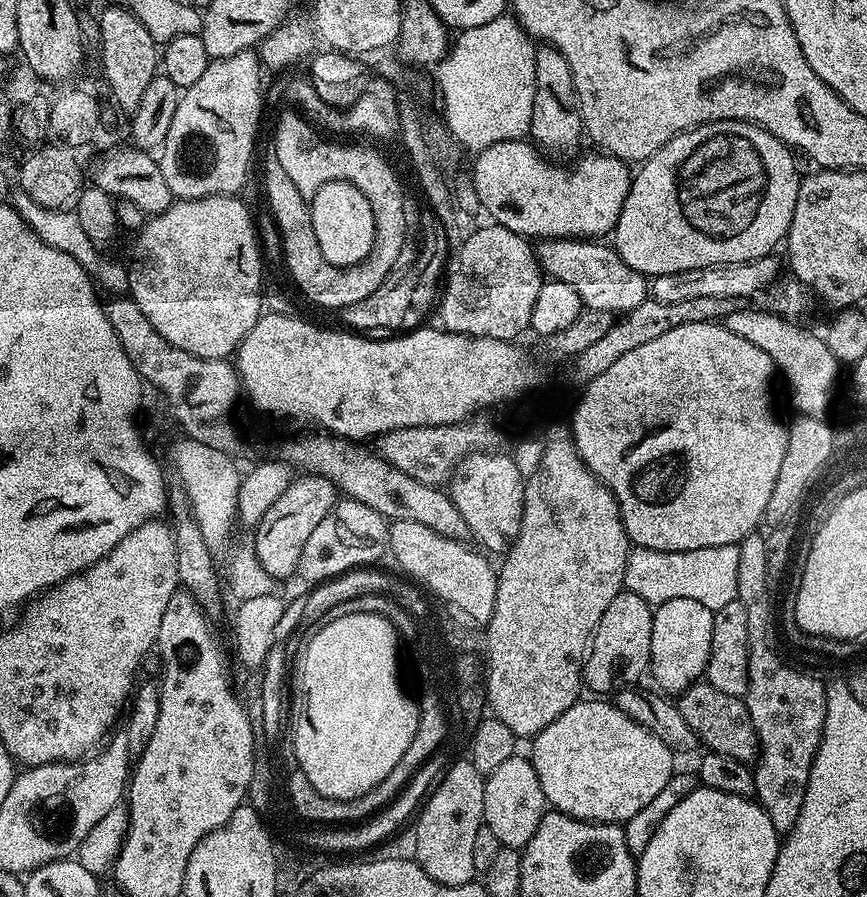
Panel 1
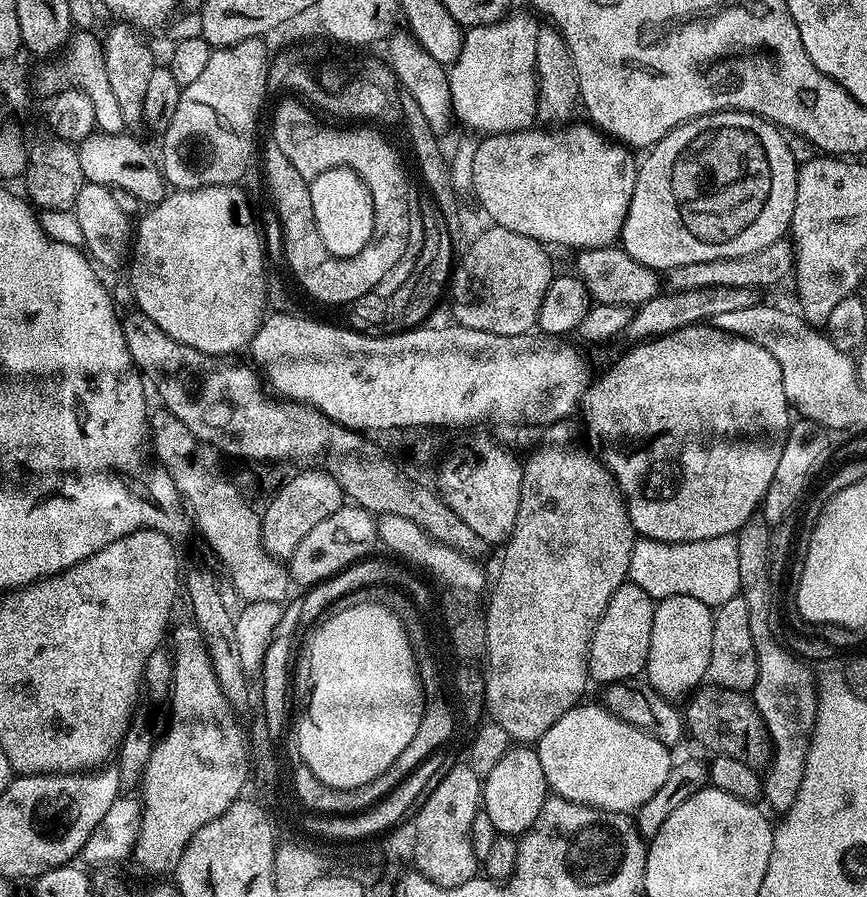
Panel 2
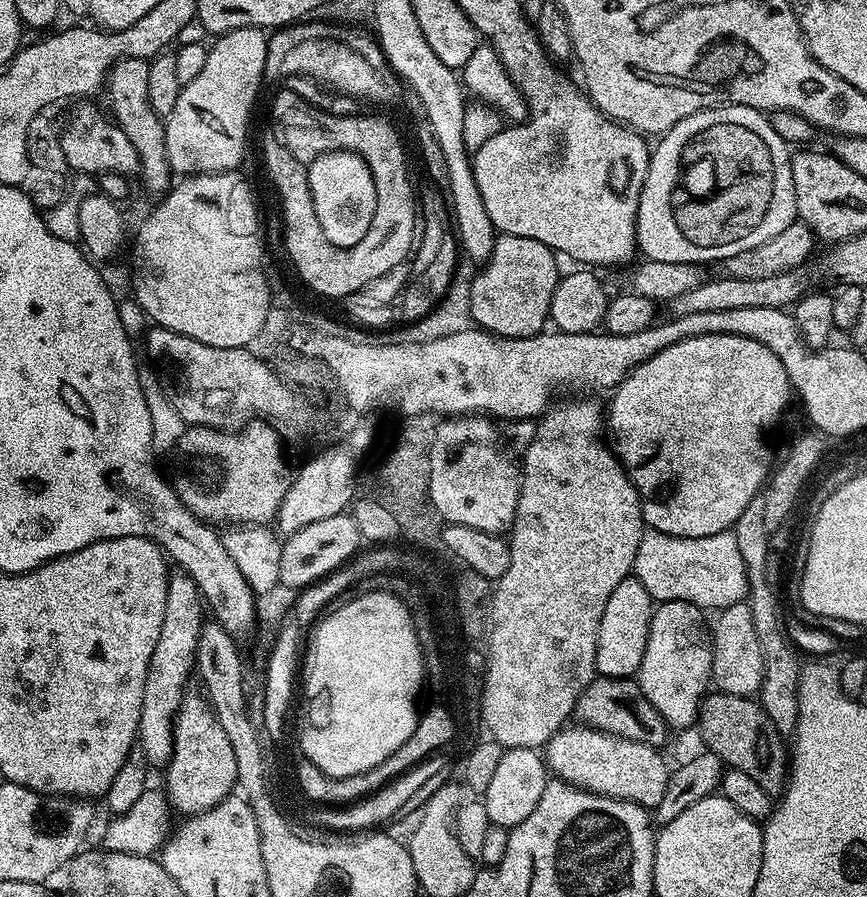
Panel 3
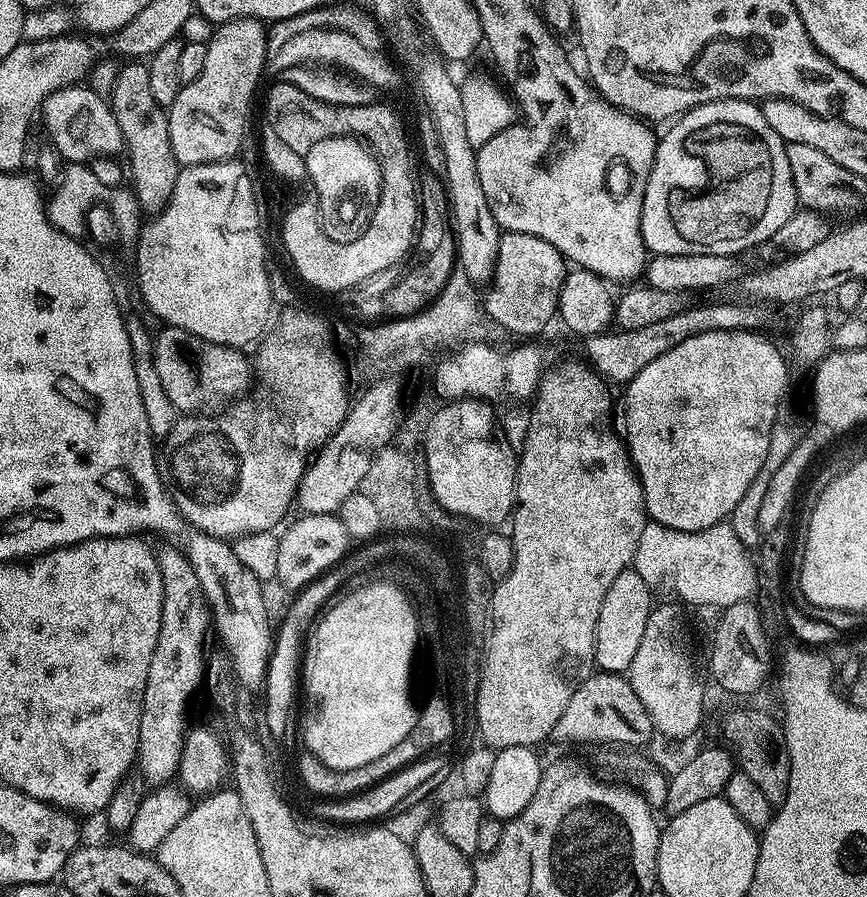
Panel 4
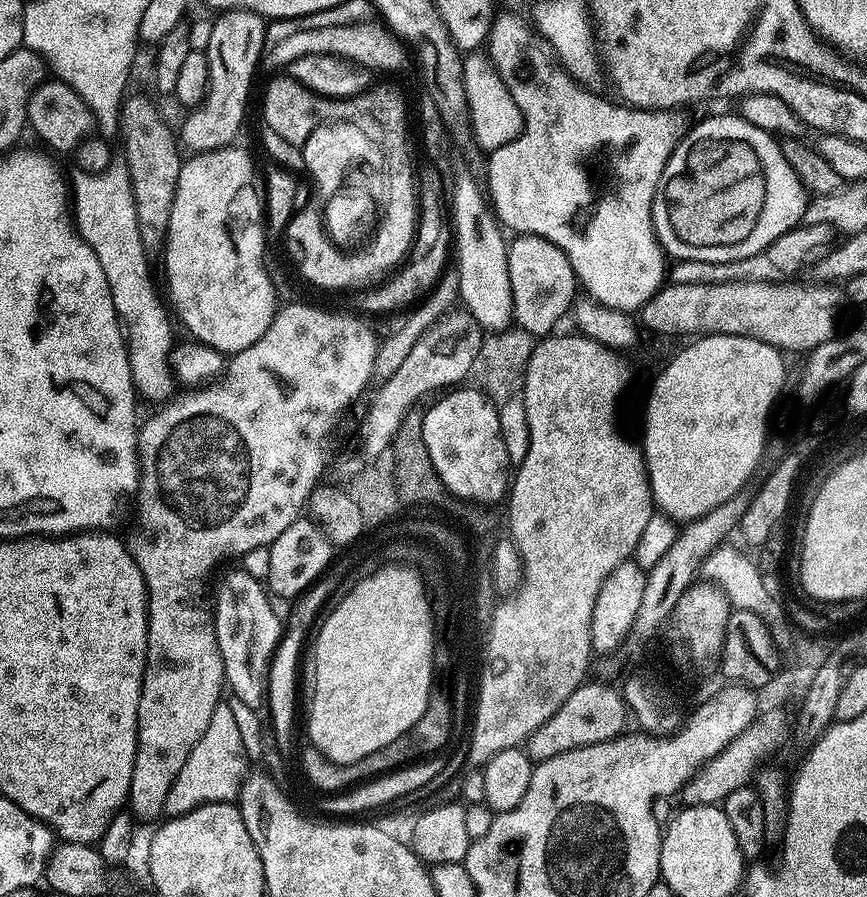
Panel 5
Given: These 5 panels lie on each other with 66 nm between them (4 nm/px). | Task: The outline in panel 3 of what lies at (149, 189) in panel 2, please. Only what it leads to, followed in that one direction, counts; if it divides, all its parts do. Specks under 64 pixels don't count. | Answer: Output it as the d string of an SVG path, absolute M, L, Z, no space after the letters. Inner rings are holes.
M80 102L72 112L72 117L59 129L62 151L69 169L76 174L99 174L117 172L132 178L140 171L140 155L134 146L130 146L130 138L122 134L120 125L104 116L92 105L92 102Z

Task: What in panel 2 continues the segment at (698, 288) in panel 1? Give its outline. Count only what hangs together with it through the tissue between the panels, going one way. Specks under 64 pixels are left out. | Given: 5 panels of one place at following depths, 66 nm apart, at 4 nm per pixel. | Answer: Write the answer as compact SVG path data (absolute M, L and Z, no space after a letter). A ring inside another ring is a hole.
M781 238L770 242L770 246L762 246L762 250L754 250L754 254L746 254L738 258L718 258L710 262L690 262L686 266L671 269L666 276L669 289L681 292L706 286L742 286L765 290L780 284L791 277L796 263L796 254L791 239Z

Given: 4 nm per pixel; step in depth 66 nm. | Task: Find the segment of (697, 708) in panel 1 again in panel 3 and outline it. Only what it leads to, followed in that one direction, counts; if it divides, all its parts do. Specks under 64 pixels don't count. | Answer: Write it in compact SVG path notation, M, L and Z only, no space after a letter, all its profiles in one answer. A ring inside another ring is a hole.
M719 690L705 695L700 706L699 728L704 739L703 747L720 757L728 768L737 768L742 770L742 774L754 778L754 782L758 782L758 786L762 786L770 797L776 798L783 793L790 774L786 740L755 699Z

